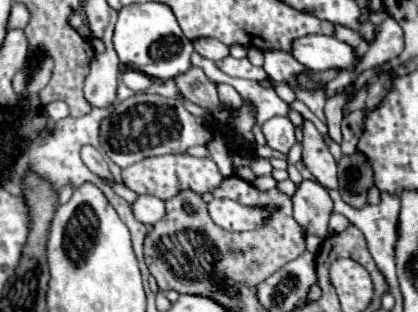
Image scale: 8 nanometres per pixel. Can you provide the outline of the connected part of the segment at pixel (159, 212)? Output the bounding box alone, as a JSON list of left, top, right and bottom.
[131,196,165,226]

